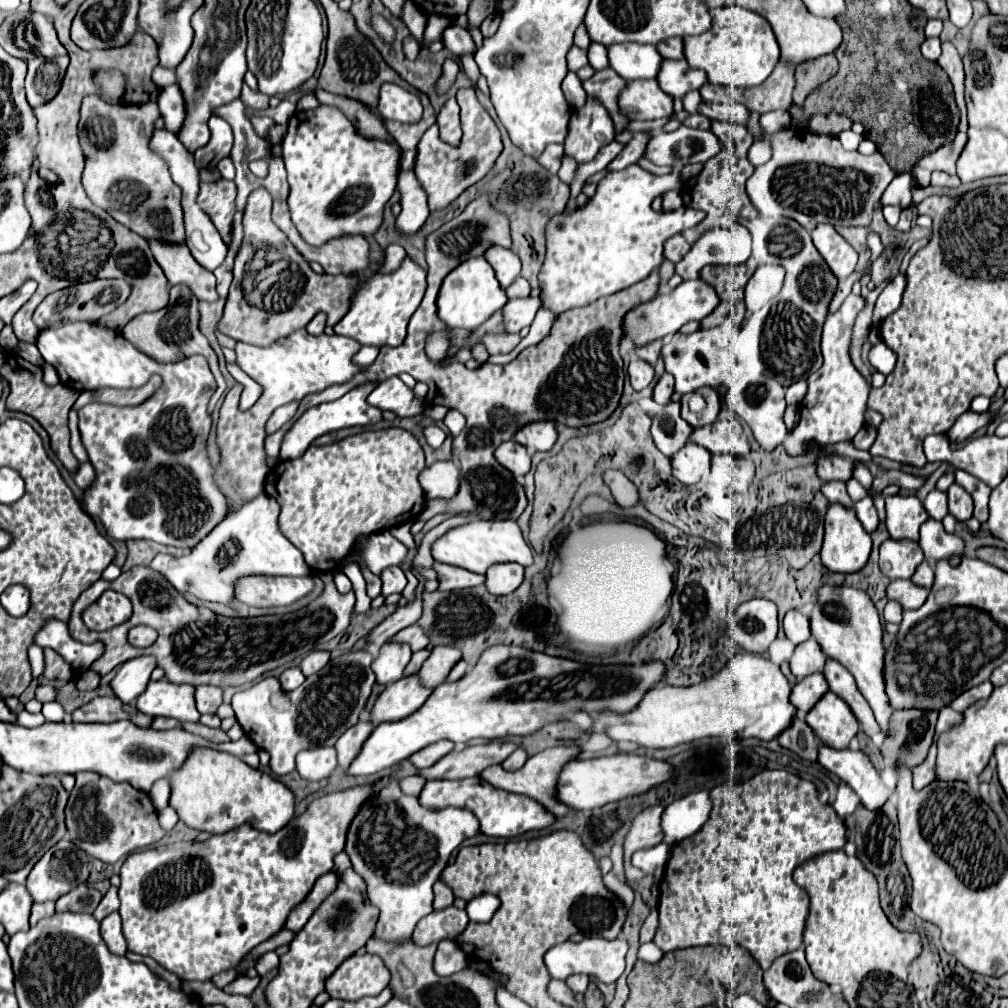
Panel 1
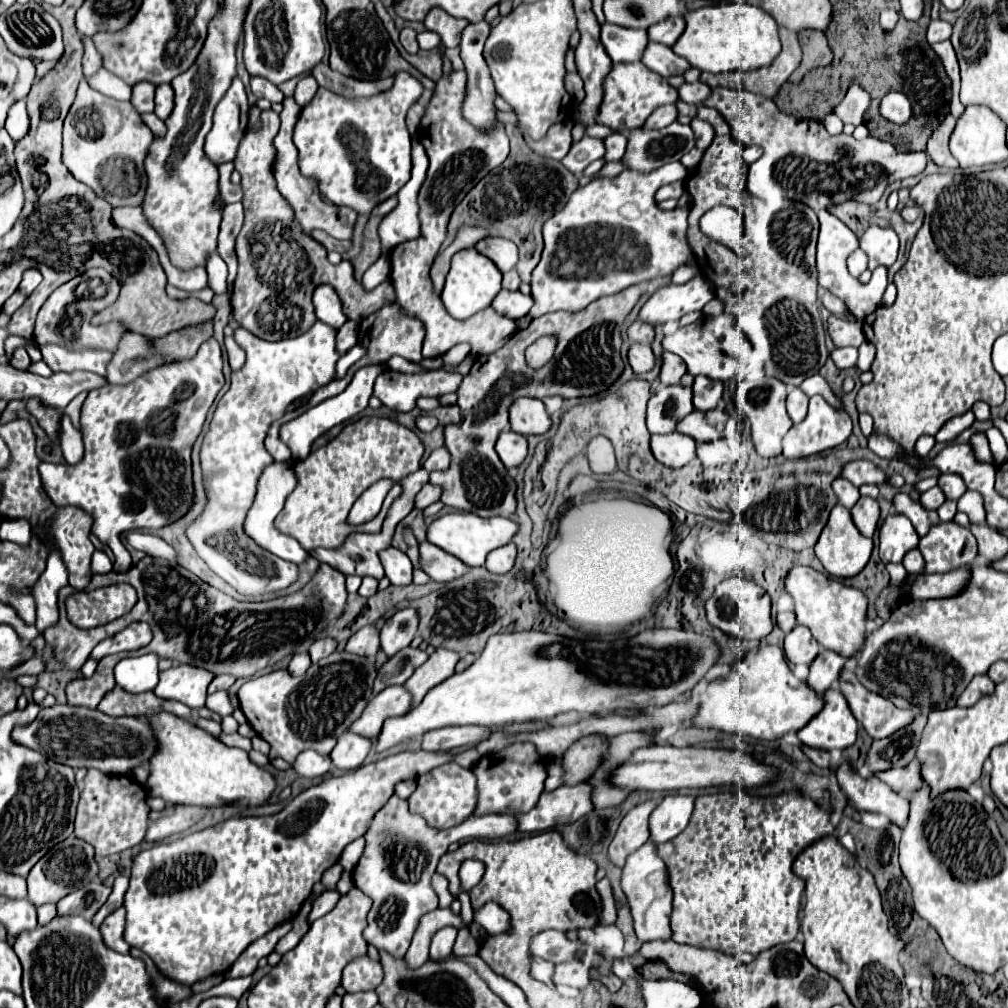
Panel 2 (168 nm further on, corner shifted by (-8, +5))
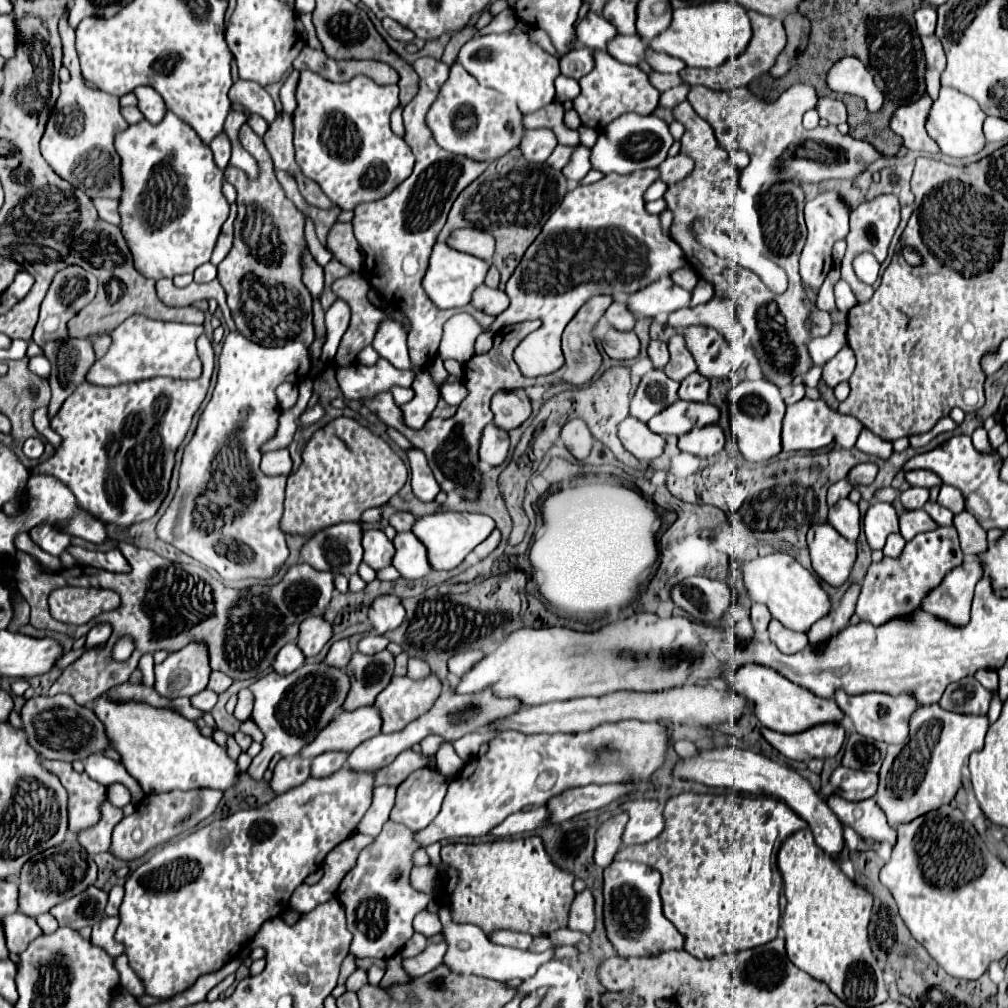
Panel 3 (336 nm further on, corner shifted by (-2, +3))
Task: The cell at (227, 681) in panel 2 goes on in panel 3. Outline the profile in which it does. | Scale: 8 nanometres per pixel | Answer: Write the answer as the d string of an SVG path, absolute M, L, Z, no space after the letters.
M213 671L211 673L211 681L209 681L207 687L211 691L215 691L215 693L223 693L223 691L227 691L231 687L231 683L233 683L233 679L229 675L225 675L221 671Z

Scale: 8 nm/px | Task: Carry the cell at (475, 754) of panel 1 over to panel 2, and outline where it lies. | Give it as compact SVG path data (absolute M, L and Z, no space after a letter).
M391 753L379 761L361 765L361 769L349 771L347 775L323 779L319 785L293 797L275 815L231 817L219 825L189 833L183 839L157 843L141 851L133 861L131 881L125 893L125 941L147 953L157 969L179 985L193 985L211 975L223 975L253 941L299 913L301 903L311 895L311 889L321 879L323 871L339 861L345 845L367 831L373 815L393 795L395 783L417 779L433 767L449 761L451 753Z

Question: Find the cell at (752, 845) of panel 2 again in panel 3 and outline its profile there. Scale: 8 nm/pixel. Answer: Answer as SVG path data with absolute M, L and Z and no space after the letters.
M683 793L671 797L665 805L667 829L657 841L645 845L623 847L619 859L633 859L655 867L661 877L661 899L665 917L685 937L685 951L697 959L711 959L721 953L739 953L765 945L777 937L781 907L779 897L783 889L783 877L777 869L777 853L783 841L807 829L807 823L787 807L787 803L772 797L741 797L741 795L697 795Z

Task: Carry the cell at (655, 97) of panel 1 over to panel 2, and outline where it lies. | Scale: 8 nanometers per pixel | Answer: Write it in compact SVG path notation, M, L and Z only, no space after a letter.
M613 63L613 71L605 77L605 91L601 111L597 111L597 123L613 129L615 133L643 127L645 119L661 105L675 103L677 91L663 81L661 75L649 71L641 63Z

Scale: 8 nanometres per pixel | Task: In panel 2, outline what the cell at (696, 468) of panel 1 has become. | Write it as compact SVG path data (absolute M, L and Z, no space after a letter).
M673 433L673 435L651 435L649 447L659 463L675 469L693 461L697 443L687 435Z

